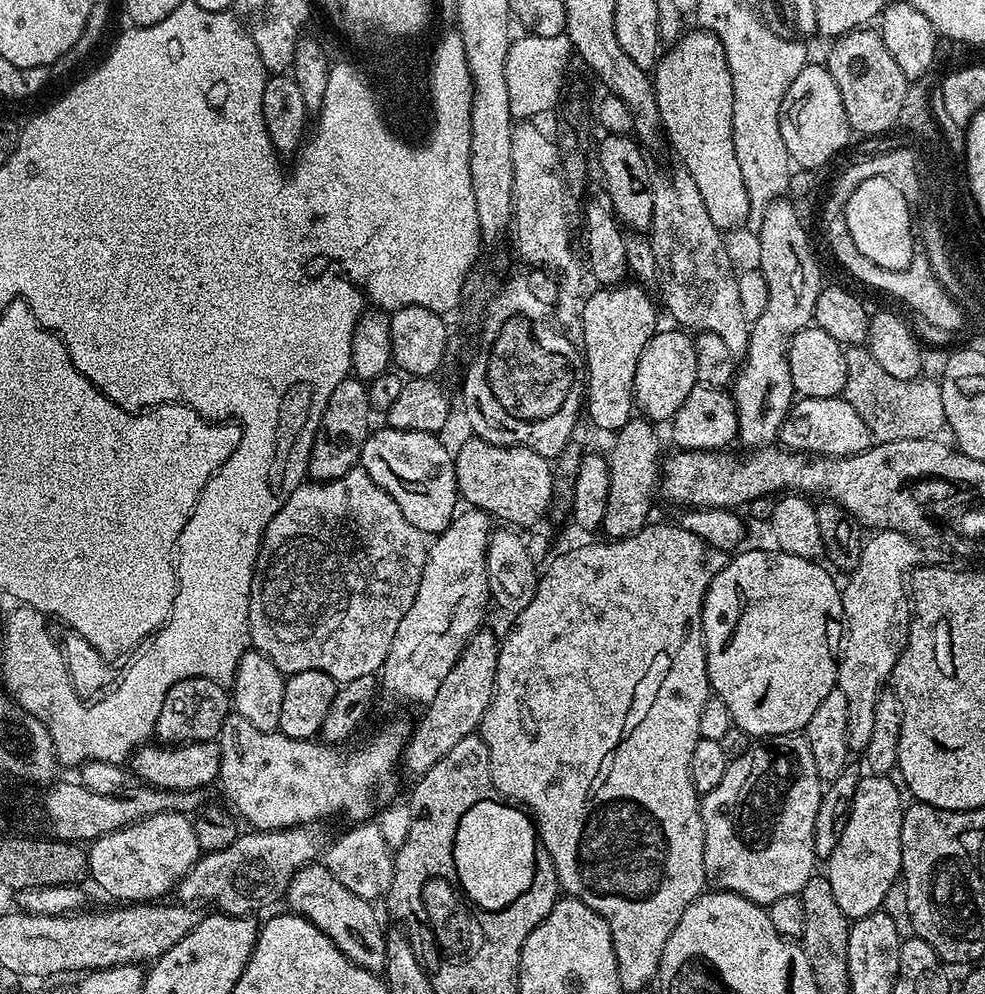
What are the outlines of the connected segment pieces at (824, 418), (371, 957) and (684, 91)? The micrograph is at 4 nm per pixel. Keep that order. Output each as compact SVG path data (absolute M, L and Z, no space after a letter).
M843 395L827 396L826 398L814 398L805 396L797 399L793 403L791 410L788 411L788 417L782 422L779 443L783 447L793 451L811 454L814 456L853 456L859 452L864 452L872 447L874 437L868 429L869 421L856 411L856 407L850 403Z
M322 862L309 863L296 870L287 884L284 898L288 900L289 911L307 916L348 960L370 972L383 971L387 964L387 935L374 910L375 905L347 890Z
M707 30L685 31L671 45L668 53L659 57L654 69L654 87L656 105L660 111L660 123L663 135L668 135L674 151L680 155L683 171L694 178L694 186L702 194L702 202L717 222L723 220L743 221L748 214L748 195L742 182L742 166L734 154L734 86L732 75L726 62L722 42L713 32Z

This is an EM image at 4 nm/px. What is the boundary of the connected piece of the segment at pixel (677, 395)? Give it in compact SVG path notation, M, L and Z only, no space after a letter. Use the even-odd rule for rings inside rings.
M657 330L653 332L638 358L638 370L634 374L632 383L632 399L639 415L652 422L671 421L682 406L682 402L686 402L690 390L698 383L696 341L687 331L675 331Z

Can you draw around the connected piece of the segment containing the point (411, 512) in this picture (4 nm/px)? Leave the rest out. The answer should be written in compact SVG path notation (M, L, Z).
M385 426L369 435L360 455L359 467L375 484L382 486L394 502L398 502L398 510L406 514L406 522L418 526L425 534L446 531L458 512L456 462L450 448L448 452L440 439L439 435L430 432L410 434L405 428Z

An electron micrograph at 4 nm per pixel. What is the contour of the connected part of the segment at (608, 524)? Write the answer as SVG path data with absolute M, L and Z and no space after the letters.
M633 418L615 433L616 445L612 453L607 453L608 501L606 502L606 518L602 525L605 537L619 538L633 536L649 523L648 515L652 512L652 495L658 492L658 475L660 464L660 436L652 428L653 425L644 418Z

